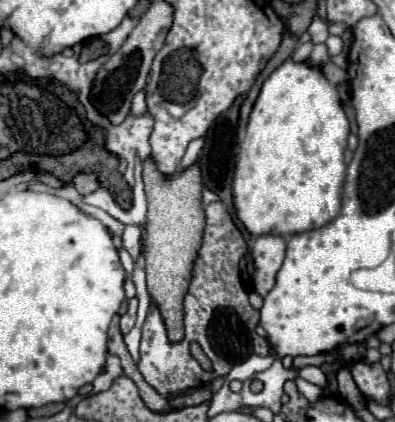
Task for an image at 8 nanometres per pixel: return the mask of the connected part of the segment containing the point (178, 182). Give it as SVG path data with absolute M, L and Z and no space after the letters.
M150 159L144 161L144 185L146 185L146 197L148 197L148 221L146 221L146 275L148 275L148 293L152 295L154 303L158 305L166 327L170 341L182 341L184 337L184 295L188 291L190 279L192 279L192 267L194 259L200 249L200 239L204 233L204 205L202 205L202 175L198 161L190 165L186 171L178 171L174 175L162 175L156 167L156 163Z

